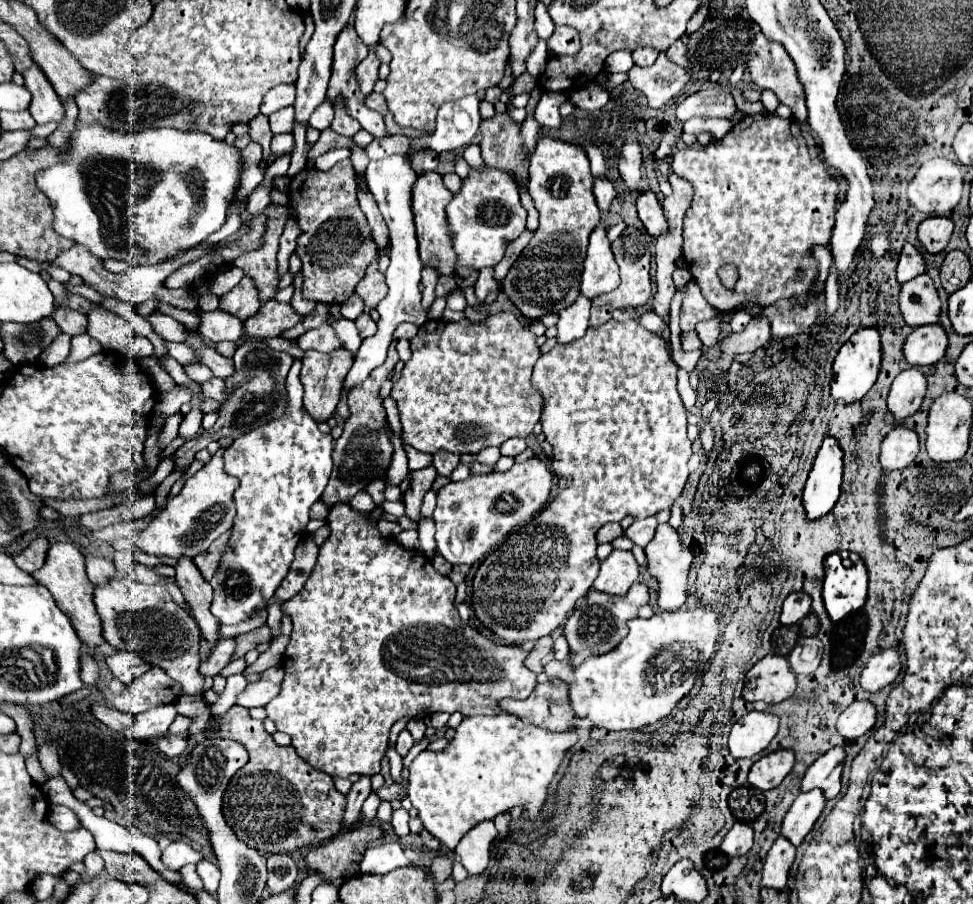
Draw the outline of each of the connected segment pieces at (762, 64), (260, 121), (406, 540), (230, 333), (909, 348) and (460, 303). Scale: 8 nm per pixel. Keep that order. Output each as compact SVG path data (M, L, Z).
M762 32L756 34L756 40L752 44L750 56L748 56L748 66L750 66L750 76L752 82L756 86L760 86L760 90L772 90L778 100L786 106L790 106L794 120L798 120L800 124L806 124L808 112L806 112L806 100L804 100L804 88L796 76L796 66L792 64L792 58L788 56L788 52L782 48L782 44L770 42Z
M256 114L250 122L248 122L248 134L254 142L258 142L262 146L262 152L264 152L264 162L266 166L270 166L274 162L274 156L270 152L270 142L272 142L272 132L270 132L270 126L268 126L268 118L264 114Z
M404 530L404 532L398 534L396 540L398 540L404 548L408 548L408 550L416 550L416 548L418 548L418 532L416 532L416 530Z
M214 310L214 312L200 312L200 334L206 340L220 342L220 340L238 340L243 336L243 322L238 318Z
M928 324L914 328L906 338L904 356L910 366L928 366L944 358L948 348L948 334L942 324Z
M460 290L450 292L450 296L448 296L448 308L450 310L458 310L458 312L462 312L466 308L466 300L464 300L464 294Z

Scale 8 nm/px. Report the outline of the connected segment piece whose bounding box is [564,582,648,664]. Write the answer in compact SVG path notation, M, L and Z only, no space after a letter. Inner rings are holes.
M642 582L632 584L630 592L624 598L590 590L580 602L580 614L570 614L564 624L564 638L570 646L570 652L574 654L572 664L580 664L580 660L586 660L588 654L604 654L616 648L616 644L620 644L620 640L624 640L624 636L628 634L626 622L634 618L638 608L644 604L648 604L648 588Z

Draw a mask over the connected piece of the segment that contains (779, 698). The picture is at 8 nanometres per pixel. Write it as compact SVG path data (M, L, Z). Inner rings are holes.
M768 654L758 660L746 674L742 696L748 702L778 704L788 700L796 690L796 674L788 660L778 654Z

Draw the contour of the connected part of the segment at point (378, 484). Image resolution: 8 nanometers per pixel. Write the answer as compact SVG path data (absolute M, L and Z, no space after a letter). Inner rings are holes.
M378 476L376 480L372 480L366 488L364 488L376 504L380 504L380 500L384 500L384 476Z

